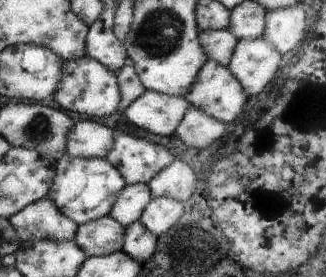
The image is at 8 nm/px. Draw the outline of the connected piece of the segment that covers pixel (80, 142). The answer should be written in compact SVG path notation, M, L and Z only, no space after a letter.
M92 119L79 121L69 133L68 152L73 157L108 159L116 142L117 131Z

